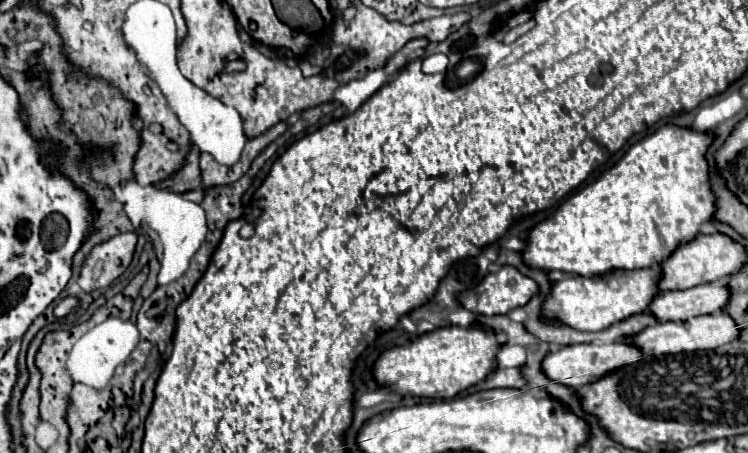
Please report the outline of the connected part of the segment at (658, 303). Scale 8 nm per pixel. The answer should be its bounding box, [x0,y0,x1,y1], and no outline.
[652,283,732,321]

